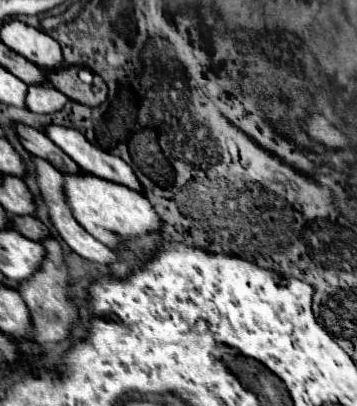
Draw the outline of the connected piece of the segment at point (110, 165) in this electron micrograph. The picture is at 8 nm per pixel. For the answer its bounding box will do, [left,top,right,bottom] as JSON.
[47,127,145,195]

